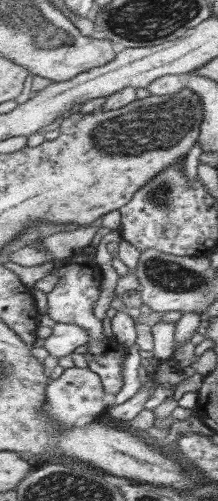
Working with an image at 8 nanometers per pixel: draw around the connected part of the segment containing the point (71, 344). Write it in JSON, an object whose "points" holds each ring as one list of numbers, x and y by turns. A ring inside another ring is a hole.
{"points":[[57,322,52,328,52,334,44,339,43,347,57,359,70,355,90,338,90,333,76,324]]}

